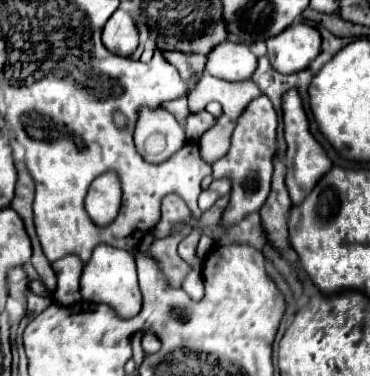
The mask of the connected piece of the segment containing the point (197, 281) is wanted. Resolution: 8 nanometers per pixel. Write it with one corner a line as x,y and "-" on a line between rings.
192,269
191,274
185,278
183,290
185,290
193,300
201,300
201,298
203,298
203,280
201,280
201,276
199,276
195,270

